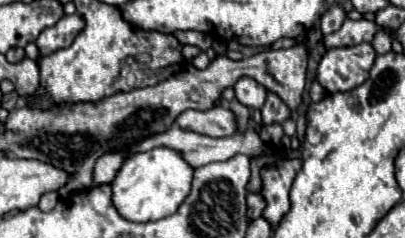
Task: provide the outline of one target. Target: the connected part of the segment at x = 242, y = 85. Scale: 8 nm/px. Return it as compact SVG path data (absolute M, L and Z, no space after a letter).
M242 77L236 85L234 85L234 91L236 91L236 97L242 105L250 107L250 109L262 109L266 97L268 97L268 91L256 83L254 79L250 77Z

